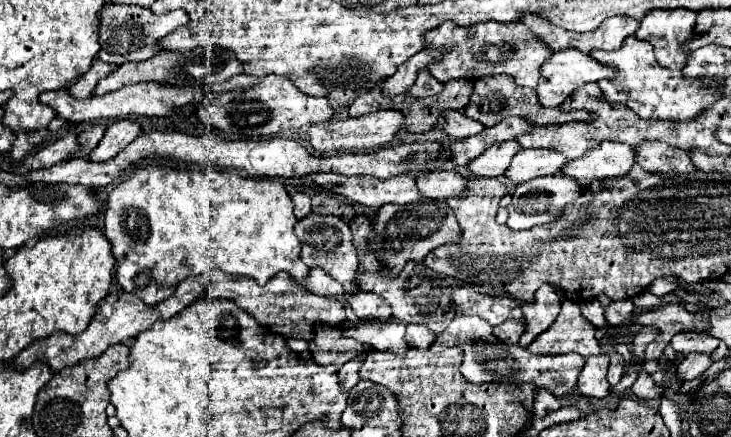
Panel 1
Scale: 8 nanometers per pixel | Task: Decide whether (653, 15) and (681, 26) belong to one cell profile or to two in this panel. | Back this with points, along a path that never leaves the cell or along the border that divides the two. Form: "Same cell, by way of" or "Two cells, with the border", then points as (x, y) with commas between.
Same cell, by way of (668, 23)

